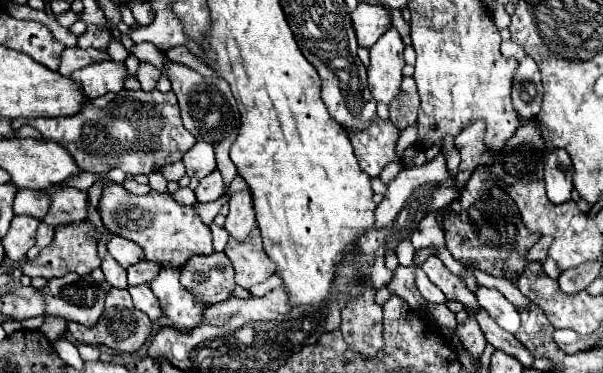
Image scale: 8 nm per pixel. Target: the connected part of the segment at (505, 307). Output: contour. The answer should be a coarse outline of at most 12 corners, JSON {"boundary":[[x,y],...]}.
{"boundary":[[480,287],[478,303],[508,333],[520,329],[520,313],[496,289]]}

